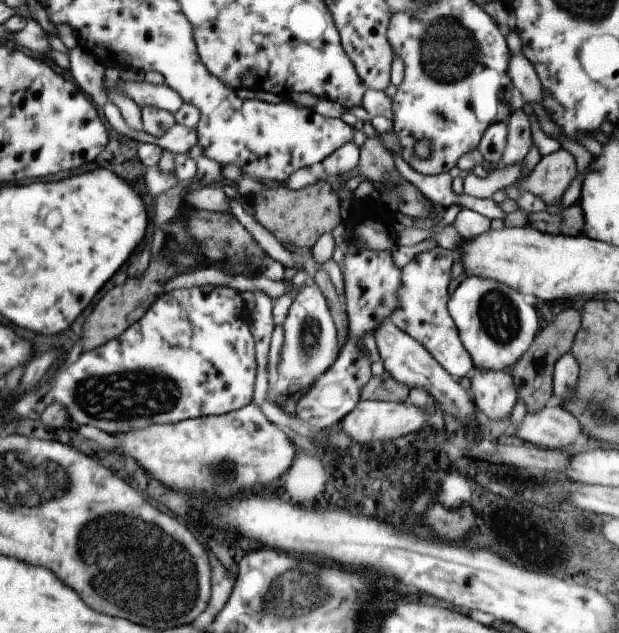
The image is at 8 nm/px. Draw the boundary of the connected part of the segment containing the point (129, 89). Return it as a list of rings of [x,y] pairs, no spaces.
[[[119,79],[117,89],[139,107],[150,105],[168,111],[170,114],[174,114],[184,102],[167,85],[151,85],[144,80],[125,82]]]

